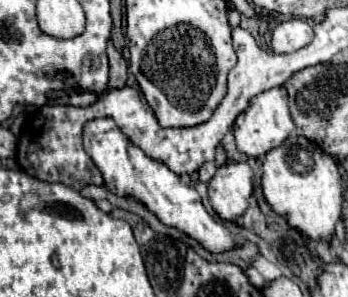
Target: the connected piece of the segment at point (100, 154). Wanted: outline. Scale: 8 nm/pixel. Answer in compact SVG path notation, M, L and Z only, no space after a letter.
M92 119L84 125L84 151L94 161L104 177L104 187L118 197L134 197L148 207L164 225L176 227L188 237L196 239L208 251L226 251L232 249L234 235L218 221L214 221L194 187L184 183L180 175L168 169L168 165L148 157L140 147L136 147L112 119Z

